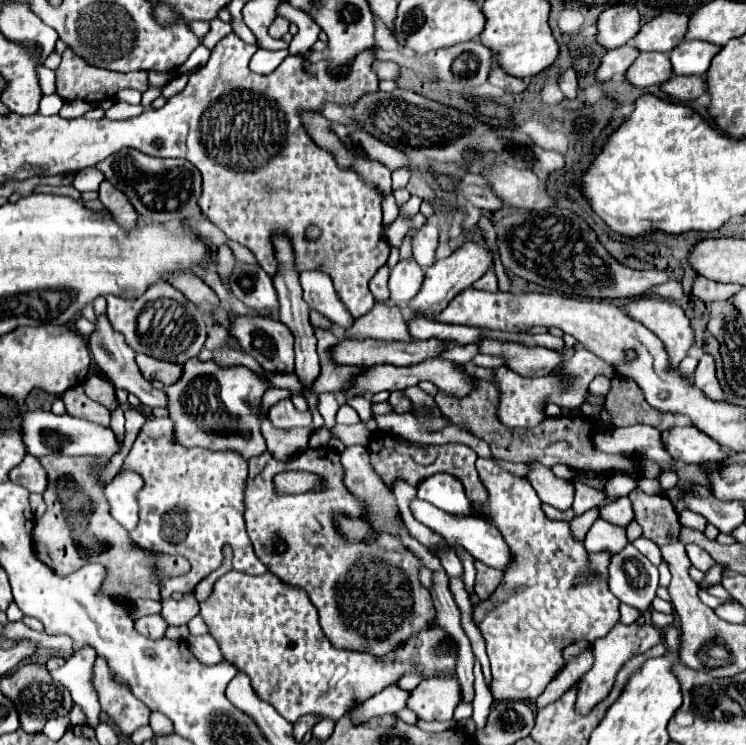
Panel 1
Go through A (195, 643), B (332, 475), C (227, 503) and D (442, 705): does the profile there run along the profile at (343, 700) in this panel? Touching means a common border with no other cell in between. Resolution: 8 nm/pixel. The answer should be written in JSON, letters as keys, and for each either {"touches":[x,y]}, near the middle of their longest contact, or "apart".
{"A":{"touches":[217,645]},"B":{"touches":[324,632]},"C":{"touches":[248,574]},"D":{"touches":[439,677]}}

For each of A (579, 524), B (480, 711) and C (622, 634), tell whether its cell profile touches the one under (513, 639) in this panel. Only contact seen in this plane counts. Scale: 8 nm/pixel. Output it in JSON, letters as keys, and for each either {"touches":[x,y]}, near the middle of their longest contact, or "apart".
{"A":{"touches":[572,534]},"B":{"touches":[491,694]},"C":{"touches":[604,635]}}

